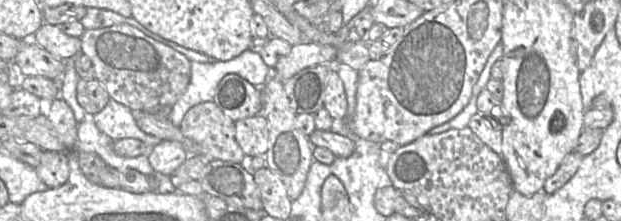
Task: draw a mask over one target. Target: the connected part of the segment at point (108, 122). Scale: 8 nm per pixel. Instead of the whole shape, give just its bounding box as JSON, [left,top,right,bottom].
[90,98,162,150]

